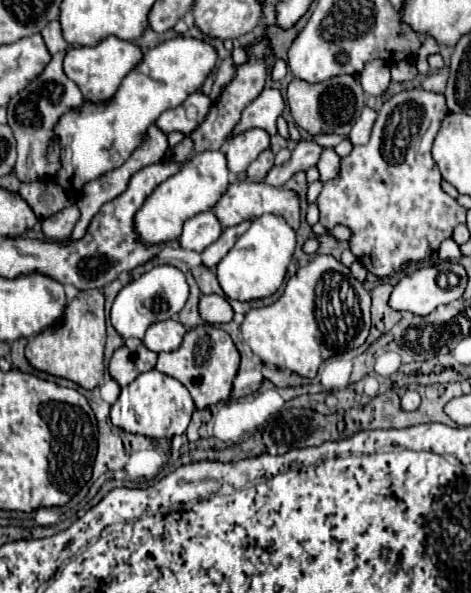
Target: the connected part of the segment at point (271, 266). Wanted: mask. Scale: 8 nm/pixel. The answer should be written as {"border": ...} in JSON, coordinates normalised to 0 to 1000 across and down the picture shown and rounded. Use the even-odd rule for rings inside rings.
{"border":[[[586,361],[548,364],[535,381],[501,405],[497,418],[463,442],[459,465],[476,496],[493,506],[527,509],[582,496],[607,462],[628,415],[628,398],[616,378]]]}

